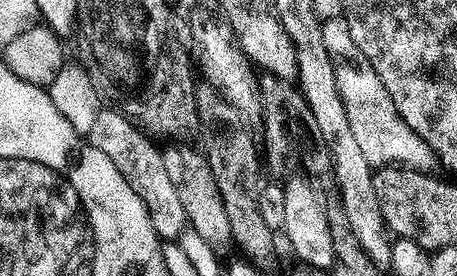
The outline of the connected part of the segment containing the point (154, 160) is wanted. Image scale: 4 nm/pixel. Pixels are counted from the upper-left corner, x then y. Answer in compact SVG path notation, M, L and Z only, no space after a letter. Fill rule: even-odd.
M110 107L100 108L97 119L93 119L89 140L93 147L97 147L97 151L101 151L113 162L113 167L117 167L121 175L125 175L129 187L137 191L141 203L145 203L155 234L164 242L174 242L189 224L177 189L165 171L160 146L155 146L156 142L131 118Z

